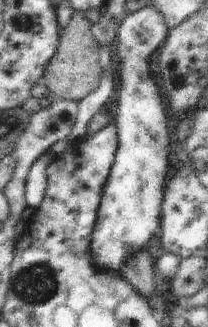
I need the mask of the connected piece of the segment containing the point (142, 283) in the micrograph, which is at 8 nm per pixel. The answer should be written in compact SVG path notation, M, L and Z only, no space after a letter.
M141 248L133 258L123 262L120 274L131 283L131 286L149 300L155 290L155 271L154 263L156 259L151 257L146 248Z

